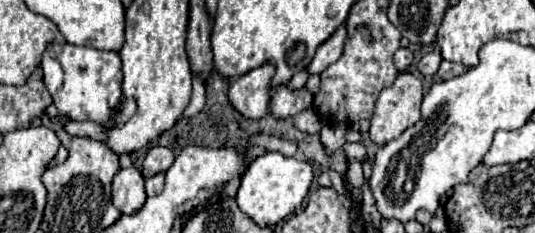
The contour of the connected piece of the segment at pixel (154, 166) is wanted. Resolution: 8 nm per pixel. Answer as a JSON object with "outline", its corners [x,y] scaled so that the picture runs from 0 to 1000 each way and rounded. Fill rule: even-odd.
{"outline":[[[288,627],[277,644],[269,704],[265,704],[265,747],[269,764],[280,764],[295,738],[310,738],[325,695],[325,652],[307,627]]]}

